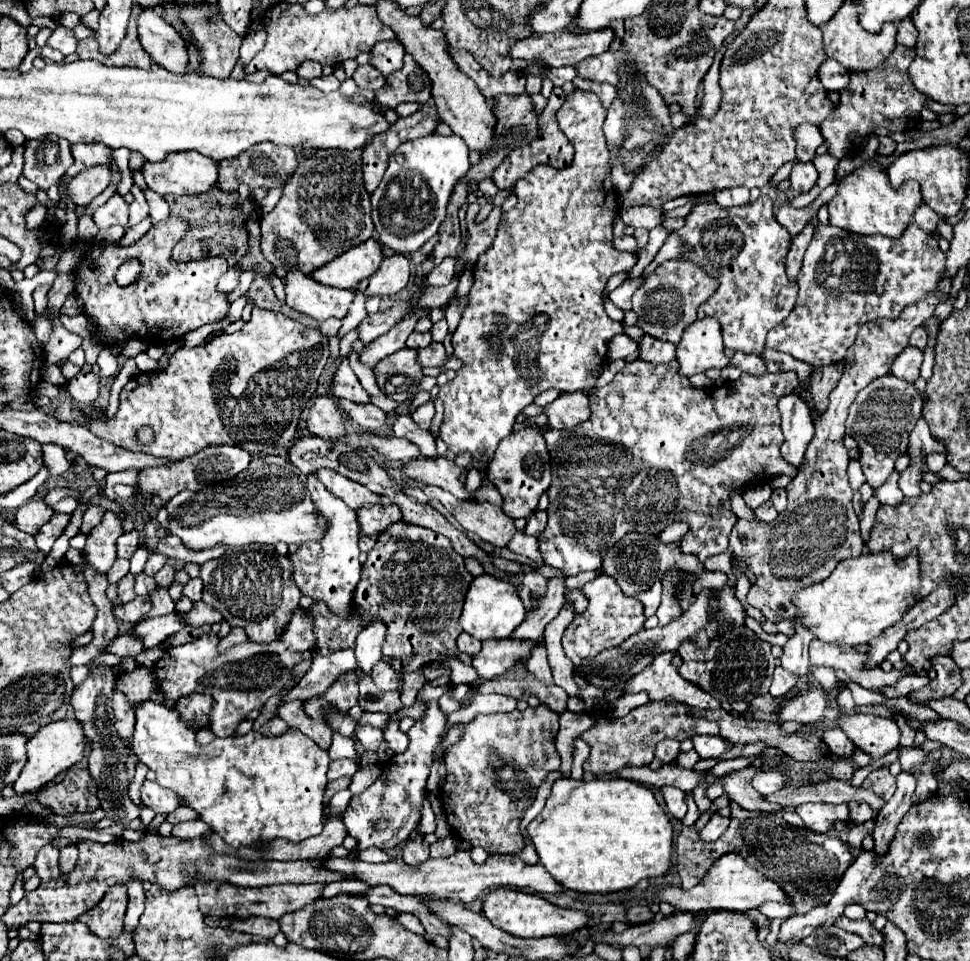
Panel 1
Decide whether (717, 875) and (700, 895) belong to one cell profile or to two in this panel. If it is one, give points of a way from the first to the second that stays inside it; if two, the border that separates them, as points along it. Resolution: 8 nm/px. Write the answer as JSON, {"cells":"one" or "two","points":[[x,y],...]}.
{"cells":"one","points":[[709,886]]}

